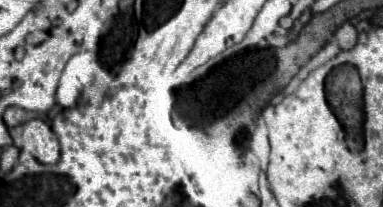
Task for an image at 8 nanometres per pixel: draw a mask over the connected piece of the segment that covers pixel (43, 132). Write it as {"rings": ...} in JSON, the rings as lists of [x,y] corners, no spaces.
{"rings":[[[34,118],[28,124],[24,124],[22,140],[24,150],[28,150],[42,164],[54,164],[60,158],[58,140],[42,118]]]}

